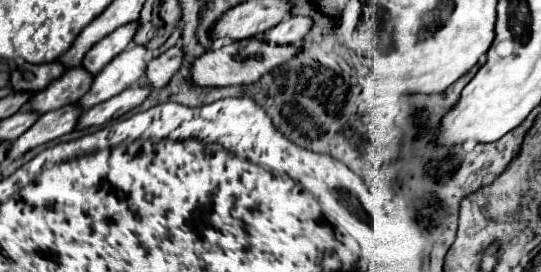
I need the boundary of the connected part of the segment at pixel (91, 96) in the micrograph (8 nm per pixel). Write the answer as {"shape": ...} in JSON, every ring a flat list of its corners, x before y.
{"shape":[[132,43,128,49,118,53,96,77,86,93,80,99,82,109,90,109,120,91,128,89,130,85,140,85,146,77,146,45]]}

